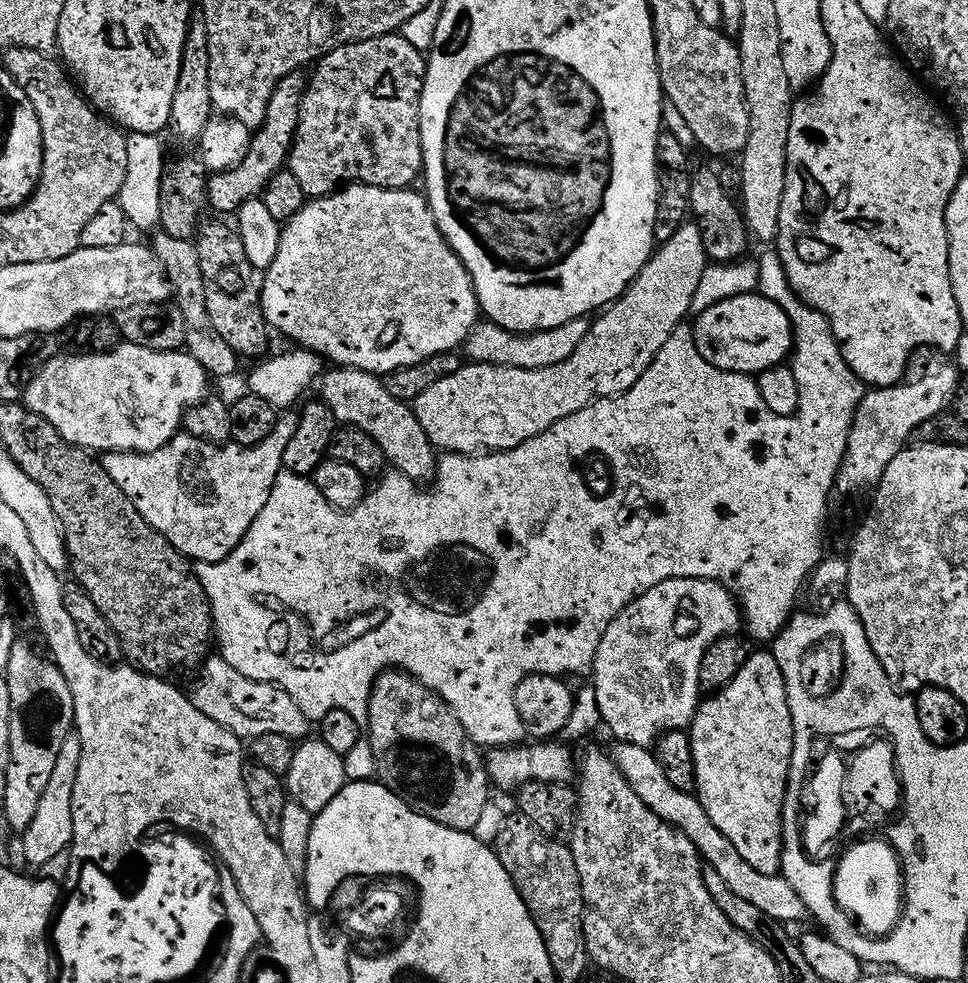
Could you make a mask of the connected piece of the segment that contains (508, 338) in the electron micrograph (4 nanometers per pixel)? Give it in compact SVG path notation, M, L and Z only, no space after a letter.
M579 316L570 322L562 322L562 326L550 326L537 332L511 332L491 322L477 322L464 340L462 352L469 361L478 364L501 364L519 368L554 366L554 362L562 362L570 358L570 354L574 354L574 346L578 346L578 342L586 338L588 325L589 321Z

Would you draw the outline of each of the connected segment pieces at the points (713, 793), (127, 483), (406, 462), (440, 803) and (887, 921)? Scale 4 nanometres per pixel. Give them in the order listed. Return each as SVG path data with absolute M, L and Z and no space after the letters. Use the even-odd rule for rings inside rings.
M753 651L725 688L699 701L687 729L690 750L694 754L696 799L706 814L710 814L710 822L730 838L734 850L738 850L738 854L742 854L742 858L746 858L746 862L761 874L779 873L780 859L784 854L782 802L792 753L792 719L787 692L785 669L775 661L773 653Z
M292 410L277 415L274 430L249 448L231 442L203 440L187 430L171 436L158 450L149 452L106 452L99 457L100 464L114 478L114 486L134 502L134 510L146 518L156 532L161 532L183 556L193 562L218 562L238 546L238 542L250 530L250 522L258 518L258 510L266 506L274 478L282 470L282 450L294 434L297 413Z
M332 366L319 377L319 386L319 399L332 411L336 421L370 434L370 438L378 442L385 461L395 471L417 482L427 481L435 473L438 456L426 430L422 430L411 407L386 390L383 379L377 373L361 368Z
M385 670L380 673L372 682L372 690L366 697L366 717L368 716L368 724L366 720L366 739L370 750L374 754L374 762L376 770L374 773L375 779L379 783L386 785L388 789L409 804L415 810L420 812L426 818L430 818L434 822L438 822L442 826L450 826L454 830L462 830L463 832L471 832L474 822L478 822L478 818L482 818L482 810L490 802L490 781L488 771L484 768L484 757L481 749L468 736L467 730L462 726L462 722L458 722L458 718L452 711L449 710L444 701L424 684L420 684L412 676L403 670Z
M876 830L868 834L866 842L854 842L841 852L844 853L837 860L831 861L829 885L833 901L842 910L842 923L850 924L858 930L875 929L872 927L876 924L876 916L868 912L869 904L872 908L884 908L880 916L884 919L885 929L895 928L897 917L888 908L896 910L906 902L906 878L910 873L910 866L901 853L901 847L886 844L886 840L882 840L882 834ZM867 888L872 892L864 893Z

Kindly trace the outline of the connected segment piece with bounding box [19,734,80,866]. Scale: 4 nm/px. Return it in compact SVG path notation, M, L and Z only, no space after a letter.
M70 734L58 750L58 759L54 761L54 770L46 781L46 790L42 790L42 798L38 798L38 807L34 809L34 818L30 818L30 826L24 828L19 837L20 852L28 864L45 864L49 858L54 858L54 854L65 851L72 843L72 799L74 778L78 778L79 757L80 740Z

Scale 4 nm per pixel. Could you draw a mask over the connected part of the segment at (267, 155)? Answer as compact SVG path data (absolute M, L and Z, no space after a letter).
M299 71L286 74L286 78L282 78L274 86L264 121L251 133L250 147L242 162L238 162L238 166L233 168L213 172L207 177L207 207L211 211L213 208L216 212L235 214L242 206L242 202L257 199L273 174L285 167L288 152L292 148L292 140L296 136L300 99L306 87L305 77L300 75Z

